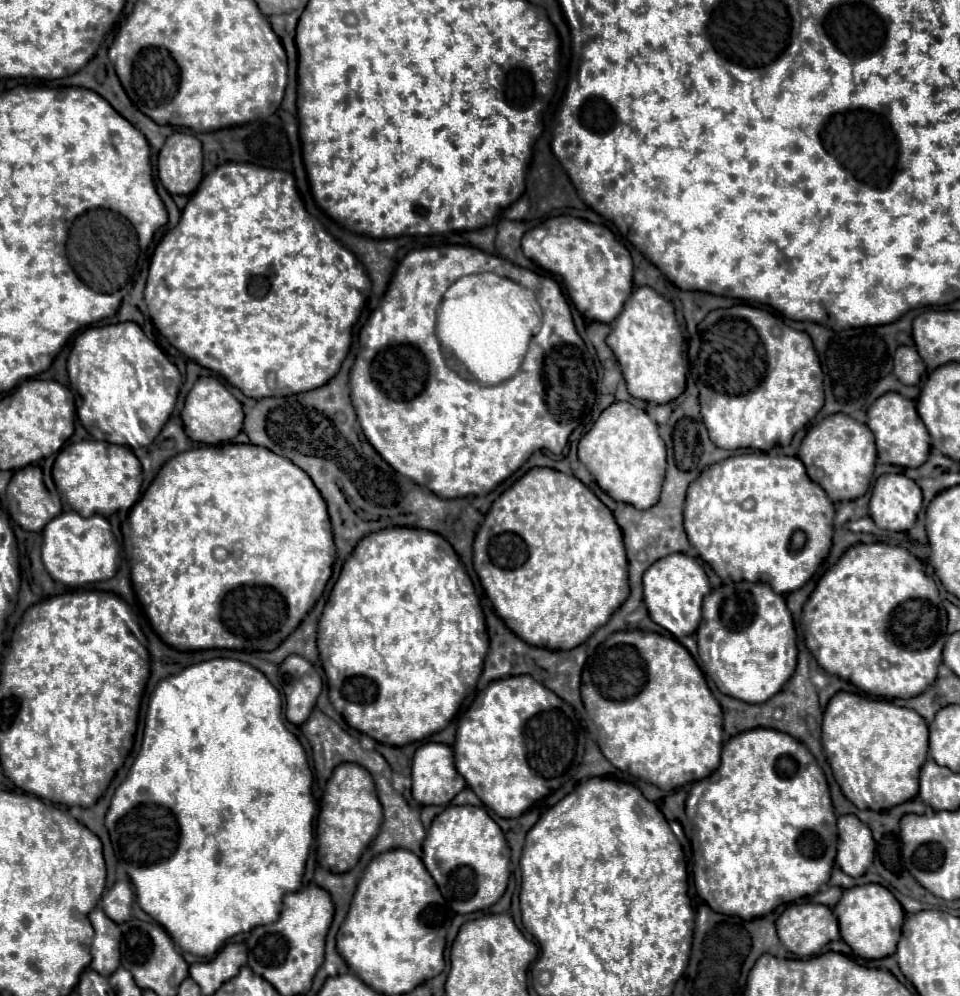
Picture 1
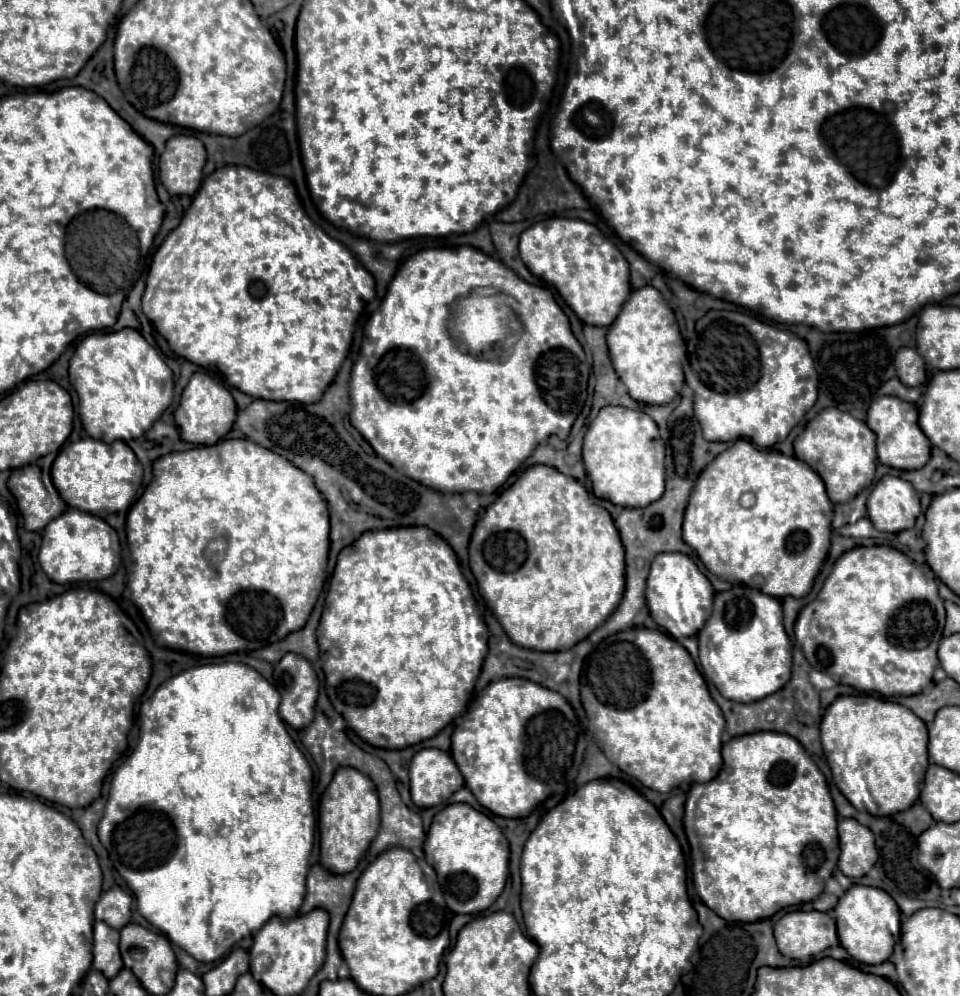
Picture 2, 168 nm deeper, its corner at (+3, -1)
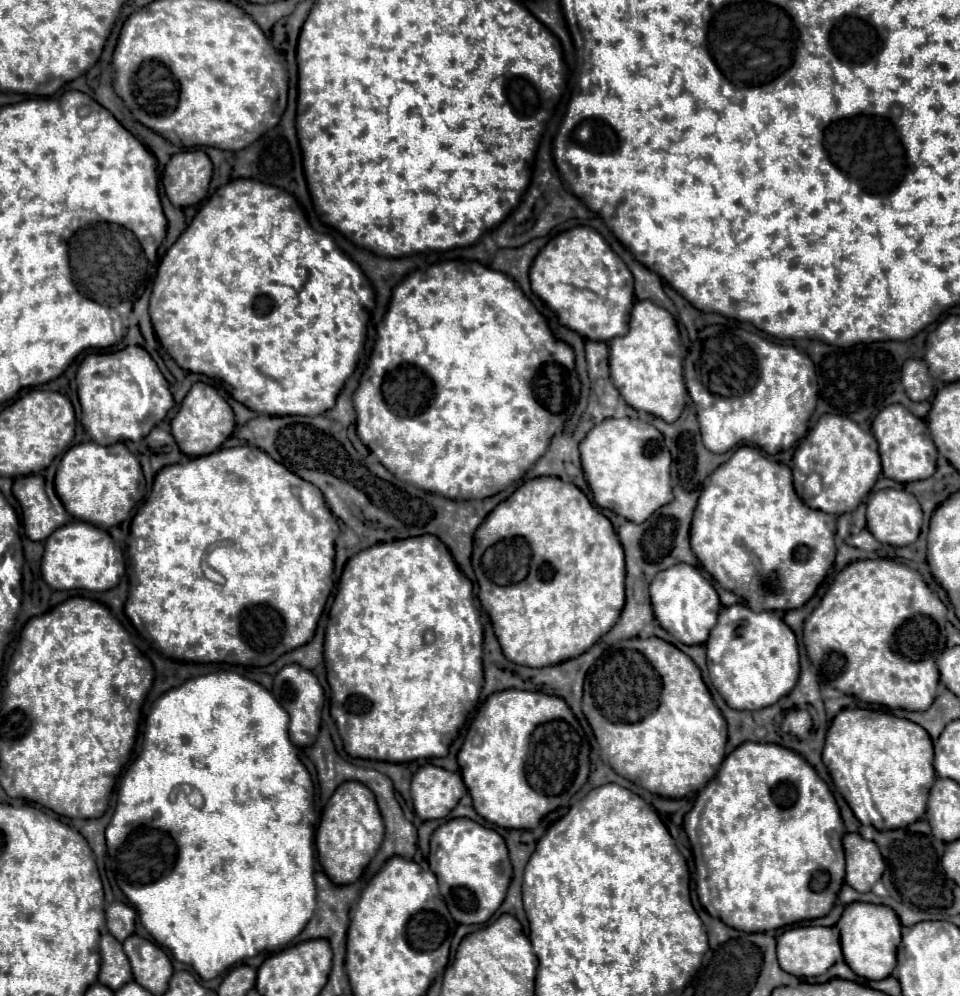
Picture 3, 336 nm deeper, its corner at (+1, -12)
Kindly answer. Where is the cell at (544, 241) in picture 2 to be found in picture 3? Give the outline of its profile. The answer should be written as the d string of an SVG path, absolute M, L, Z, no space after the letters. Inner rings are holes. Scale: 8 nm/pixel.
M576 226L554 236L534 258L530 266L530 284L534 294L538 294L560 318L560 324L576 330L586 340L602 340L624 336L628 332L630 310L634 306L634 278L628 266L610 250L606 240L588 226Z

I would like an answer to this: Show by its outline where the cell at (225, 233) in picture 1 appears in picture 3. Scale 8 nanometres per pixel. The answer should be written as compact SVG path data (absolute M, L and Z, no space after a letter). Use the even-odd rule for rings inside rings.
M238 178L238 180L232 180L224 186L220 186L210 196L210 200L198 210L198 214L194 216L190 226L182 232L182 236L172 244L172 248L162 258L162 262L158 266L156 280L154 280L152 296L150 296L150 318L152 318L154 332L160 340L160 344L176 360L176 364L184 370L222 380L232 398L236 398L238 402L248 406L254 412L262 412L262 414L270 414L270 416L318 416L334 406L336 396L342 390L346 378L356 368L358 352L364 346L366 322L370 320L376 306L376 293L374 296L373 289L361 268L343 251L338 250L338 244L344 237L338 234L336 229L321 221L313 207L311 198L310 208L305 208L305 210L310 224L308 224L300 204L296 202L296 198L290 192L284 192L282 188L256 180ZM310 225L317 232L314 232ZM323 230L327 230L336 244L330 236L318 234L318 232L323 233Z

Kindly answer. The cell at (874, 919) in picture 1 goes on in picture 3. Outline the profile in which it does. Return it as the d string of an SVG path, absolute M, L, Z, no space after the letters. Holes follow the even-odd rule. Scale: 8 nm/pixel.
M852 902L844 908L836 928L840 932L844 960L858 976L866 980L884 980L892 974L896 966L896 948L902 938L902 925L892 908L866 902Z

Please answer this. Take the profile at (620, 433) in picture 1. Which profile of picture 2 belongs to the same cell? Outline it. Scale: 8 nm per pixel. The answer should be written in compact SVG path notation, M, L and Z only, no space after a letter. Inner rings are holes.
M602 407L586 431L582 459L594 495L614 505L646 507L664 493L664 441L658 425L644 411Z

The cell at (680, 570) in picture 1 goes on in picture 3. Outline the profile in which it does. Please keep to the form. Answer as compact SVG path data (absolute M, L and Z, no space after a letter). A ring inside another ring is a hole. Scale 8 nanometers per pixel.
M676 564L672 568L658 572L650 584L650 598L656 620L678 642L694 646L694 644L704 644L708 640L708 632L712 624L716 624L720 600L714 586L706 582L694 566Z

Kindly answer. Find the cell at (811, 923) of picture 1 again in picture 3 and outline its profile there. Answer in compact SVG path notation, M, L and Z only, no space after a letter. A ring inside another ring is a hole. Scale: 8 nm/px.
M800 926L790 928L778 936L778 962L788 974L798 978L810 978L824 974L834 962L842 960L840 952L840 933L838 929L824 926Z

